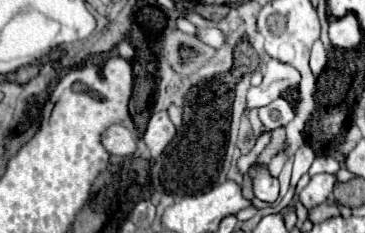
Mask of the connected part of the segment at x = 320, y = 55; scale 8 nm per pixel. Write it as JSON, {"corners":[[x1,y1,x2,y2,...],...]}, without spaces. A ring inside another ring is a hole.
{"corners":[[316,41,312,47,312,57,310,57,310,67,312,67,314,75,320,75,324,65,326,65,326,49,324,49,322,41]]}

